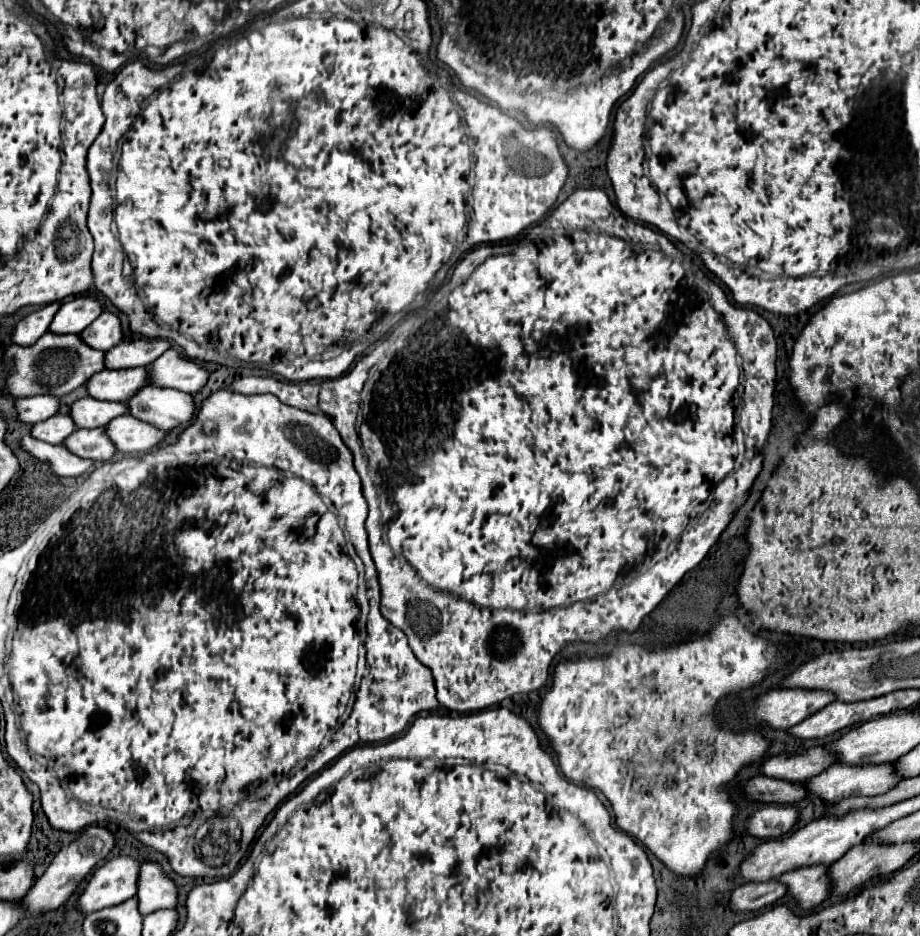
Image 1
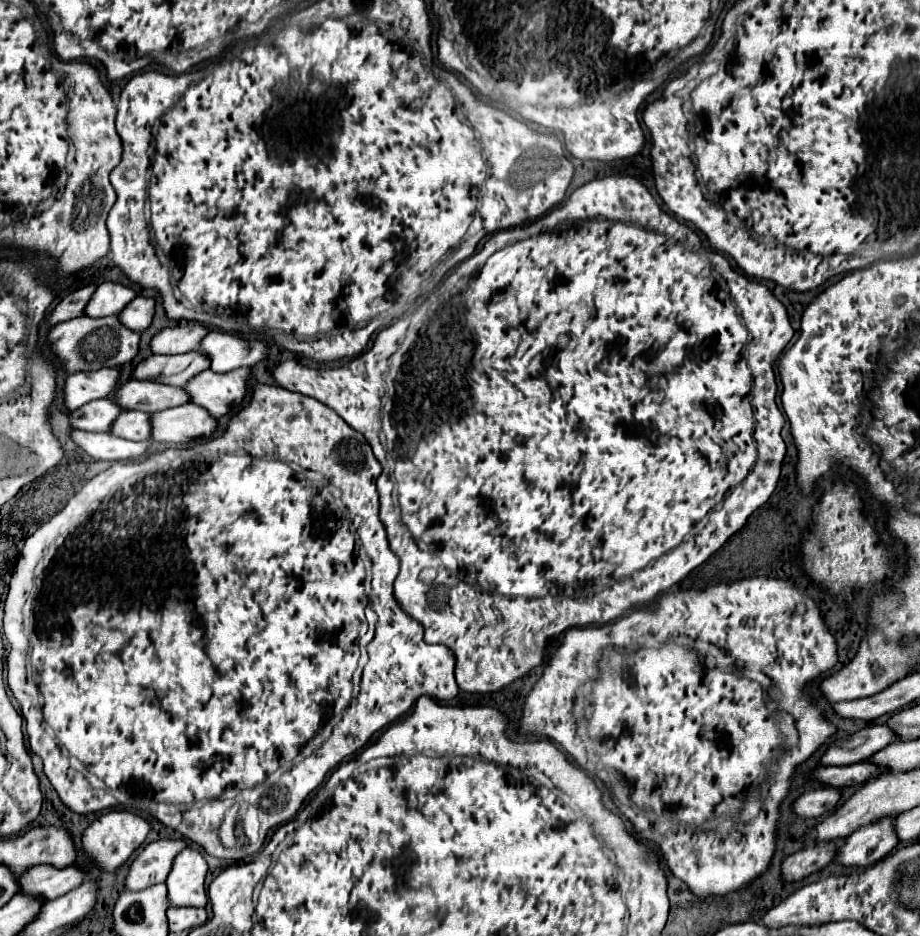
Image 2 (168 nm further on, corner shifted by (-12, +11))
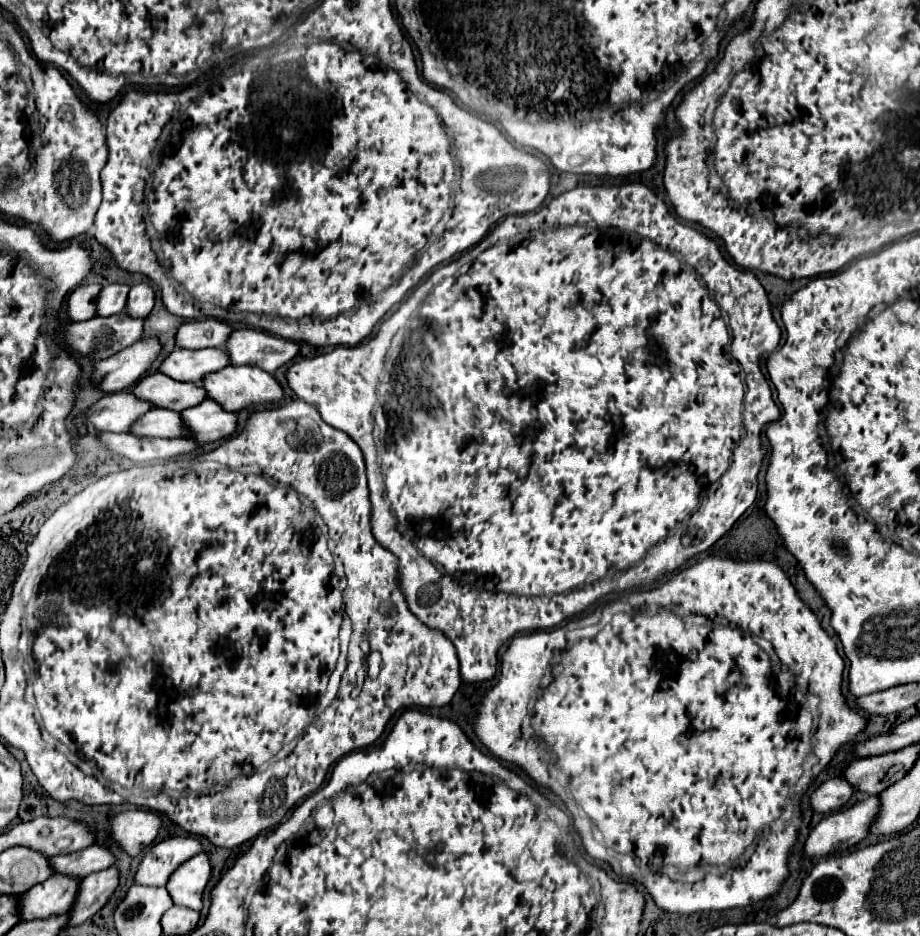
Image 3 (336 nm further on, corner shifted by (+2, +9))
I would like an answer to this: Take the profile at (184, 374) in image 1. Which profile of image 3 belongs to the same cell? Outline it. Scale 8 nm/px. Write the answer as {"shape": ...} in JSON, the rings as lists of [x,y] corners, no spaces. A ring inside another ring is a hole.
{"shape":[[[242,327],[230,333],[224,343],[224,351],[228,353],[232,365],[252,365],[274,373],[298,353],[298,345],[282,337]]]}

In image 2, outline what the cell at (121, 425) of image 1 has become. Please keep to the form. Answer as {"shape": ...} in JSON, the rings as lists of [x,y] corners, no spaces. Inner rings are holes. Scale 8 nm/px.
{"shape":[[[192,403],[152,415],[152,439],[162,443],[194,443],[212,437],[216,429],[218,419]]]}

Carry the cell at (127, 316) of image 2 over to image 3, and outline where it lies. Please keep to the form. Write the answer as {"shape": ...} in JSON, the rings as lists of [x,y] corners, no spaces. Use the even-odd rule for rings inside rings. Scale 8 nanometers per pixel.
{"shape":[[[146,283],[134,285],[130,289],[128,303],[126,303],[124,311],[132,319],[144,319],[144,317],[148,317],[148,313],[152,311],[152,307],[154,307],[154,291],[152,291],[152,287],[146,285]]]}

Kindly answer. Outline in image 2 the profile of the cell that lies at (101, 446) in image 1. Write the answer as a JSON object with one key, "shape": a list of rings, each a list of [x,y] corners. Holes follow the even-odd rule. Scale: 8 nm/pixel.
{"shape":[[[126,411],[114,421],[112,433],[130,441],[148,441],[152,437],[150,417],[152,415],[144,411]]]}

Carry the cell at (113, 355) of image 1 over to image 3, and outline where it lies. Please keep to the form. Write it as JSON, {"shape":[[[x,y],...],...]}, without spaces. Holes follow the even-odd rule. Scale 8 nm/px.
{"shape":[[[198,319],[186,321],[176,331],[176,347],[180,349],[206,349],[206,347],[222,347],[224,339],[228,339],[228,331],[232,327],[218,319]]]}

